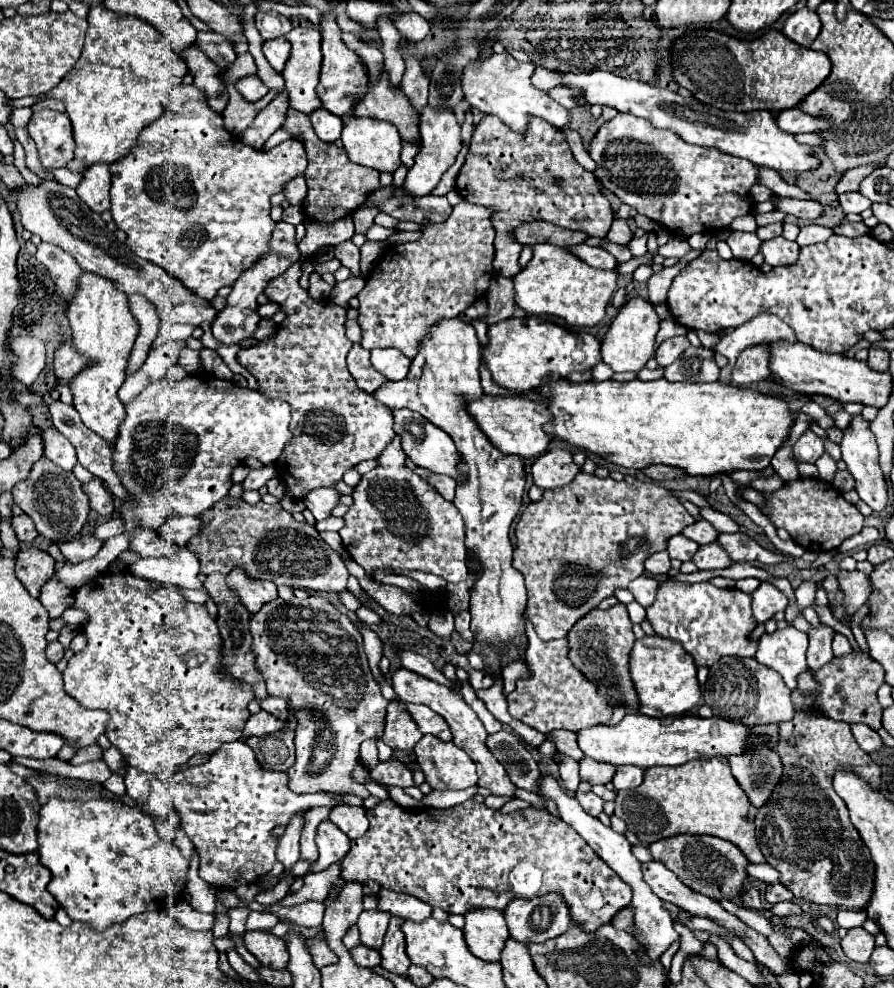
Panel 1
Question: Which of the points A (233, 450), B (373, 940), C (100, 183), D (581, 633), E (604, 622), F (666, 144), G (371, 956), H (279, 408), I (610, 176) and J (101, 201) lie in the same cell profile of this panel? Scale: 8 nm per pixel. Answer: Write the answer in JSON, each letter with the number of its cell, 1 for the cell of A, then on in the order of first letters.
{"A":1,"B":2,"C":3,"D":4,"E":4,"F":5,"G":6,"H":1,"I":5,"J":3}

